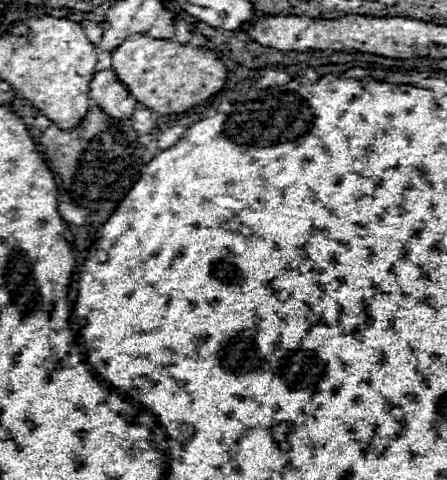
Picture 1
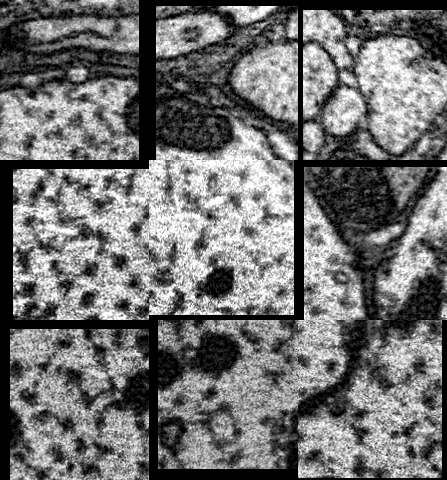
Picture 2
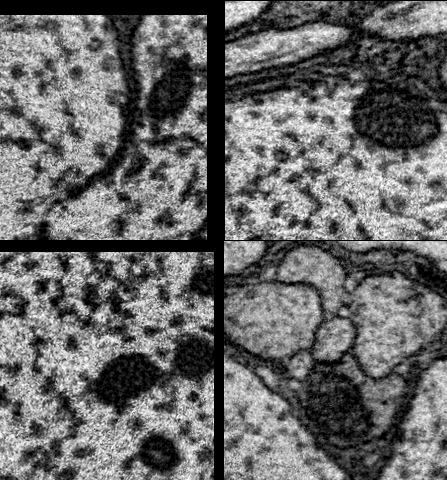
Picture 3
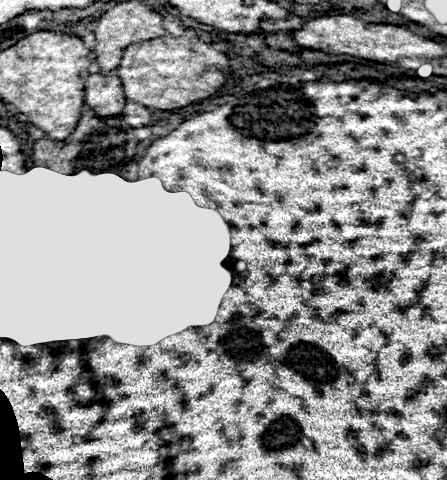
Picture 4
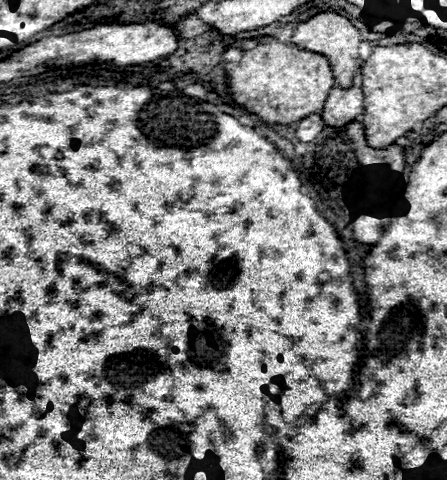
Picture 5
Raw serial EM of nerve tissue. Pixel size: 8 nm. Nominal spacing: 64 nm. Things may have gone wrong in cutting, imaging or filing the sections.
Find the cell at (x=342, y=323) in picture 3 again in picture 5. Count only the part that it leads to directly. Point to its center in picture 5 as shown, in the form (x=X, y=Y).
(x=343, y=107)

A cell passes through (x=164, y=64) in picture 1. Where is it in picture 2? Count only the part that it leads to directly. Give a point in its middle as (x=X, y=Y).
(x=288, y=79)

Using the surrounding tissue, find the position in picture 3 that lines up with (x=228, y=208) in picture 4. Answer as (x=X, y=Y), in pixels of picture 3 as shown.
(x=430, y=226)

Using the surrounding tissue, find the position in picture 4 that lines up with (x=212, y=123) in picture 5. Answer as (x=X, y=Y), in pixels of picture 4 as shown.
(x=238, y=114)

